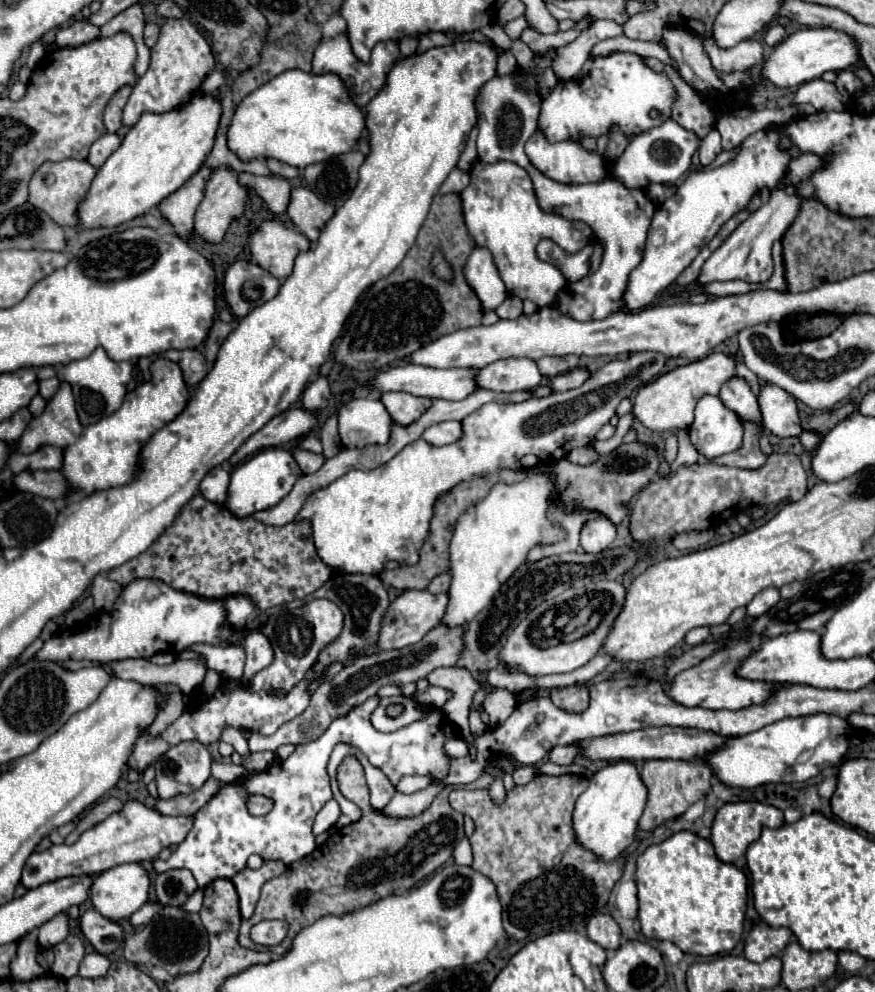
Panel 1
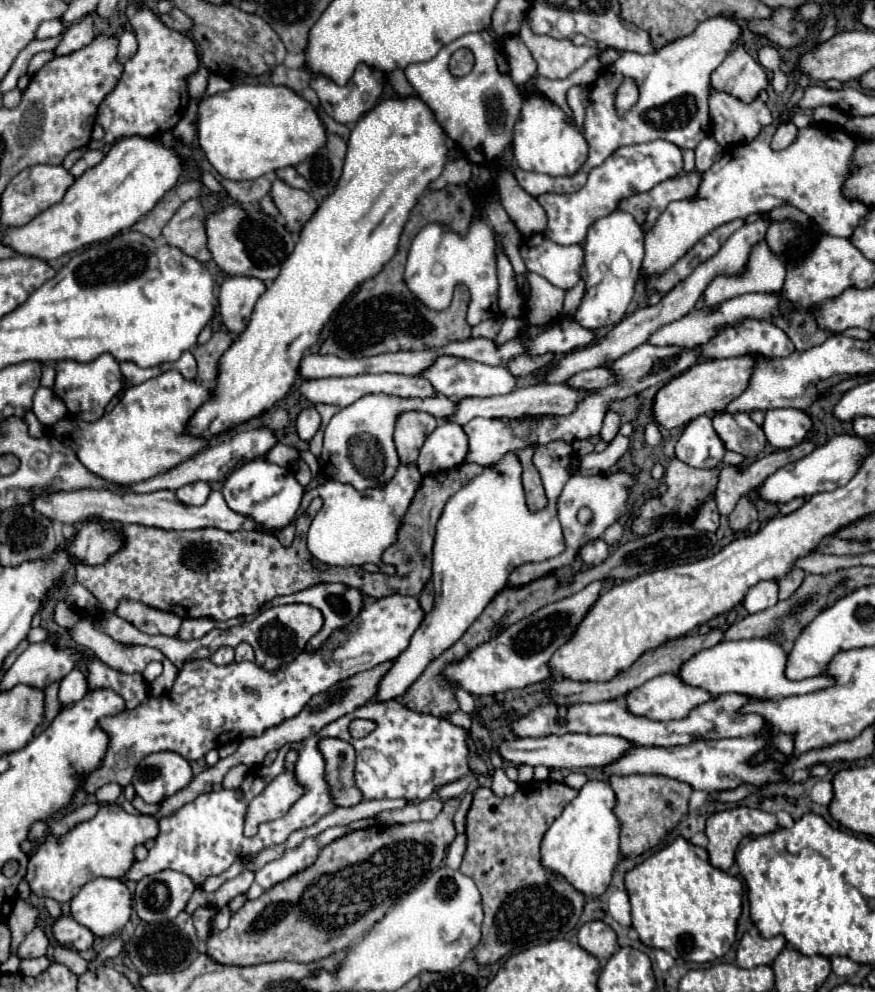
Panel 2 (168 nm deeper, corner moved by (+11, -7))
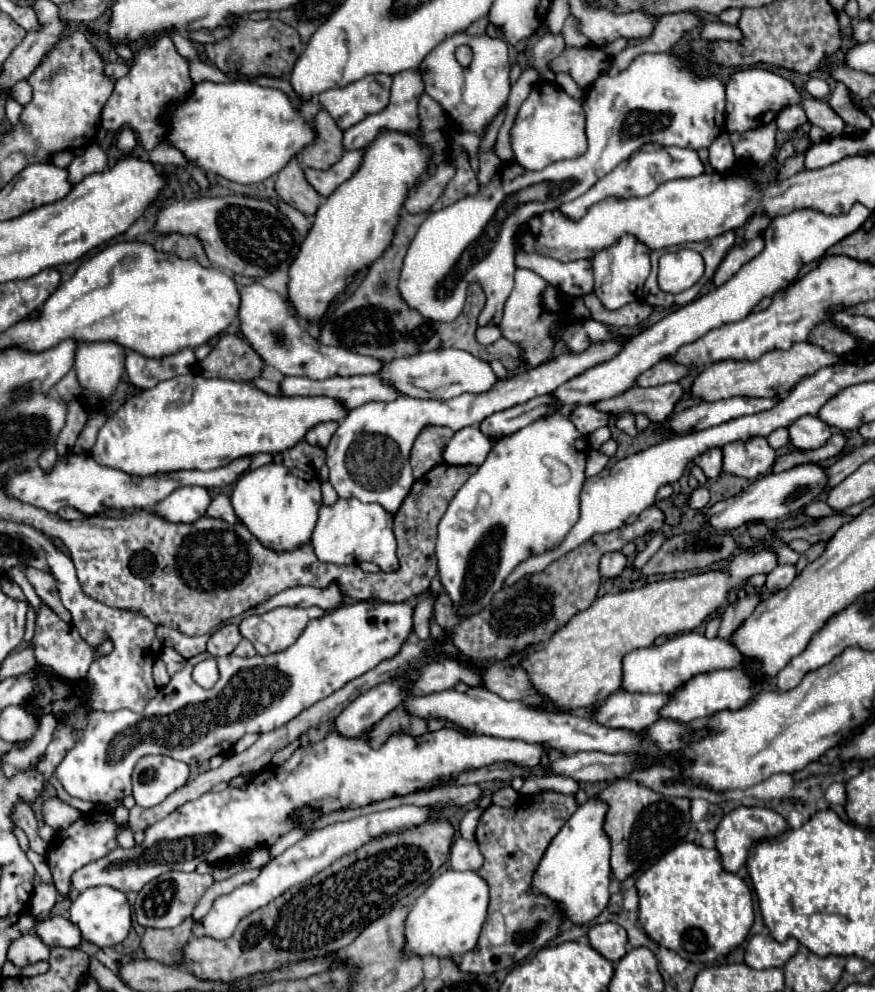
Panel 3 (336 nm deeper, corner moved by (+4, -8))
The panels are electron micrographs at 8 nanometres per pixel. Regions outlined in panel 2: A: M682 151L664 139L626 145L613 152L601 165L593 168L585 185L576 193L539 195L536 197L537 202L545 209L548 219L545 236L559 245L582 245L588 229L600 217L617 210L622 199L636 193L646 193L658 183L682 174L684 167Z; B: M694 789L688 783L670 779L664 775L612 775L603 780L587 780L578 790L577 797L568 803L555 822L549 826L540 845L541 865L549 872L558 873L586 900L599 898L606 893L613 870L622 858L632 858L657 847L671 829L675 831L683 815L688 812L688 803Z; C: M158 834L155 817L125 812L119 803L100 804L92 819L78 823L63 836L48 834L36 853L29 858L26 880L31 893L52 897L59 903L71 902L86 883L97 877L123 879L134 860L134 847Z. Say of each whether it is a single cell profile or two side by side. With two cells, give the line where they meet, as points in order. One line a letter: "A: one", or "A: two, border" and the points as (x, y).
A: one
B: two, border (606, 779), (615, 798), (612, 812), (619, 824), (618, 851), (621, 856)
C: one

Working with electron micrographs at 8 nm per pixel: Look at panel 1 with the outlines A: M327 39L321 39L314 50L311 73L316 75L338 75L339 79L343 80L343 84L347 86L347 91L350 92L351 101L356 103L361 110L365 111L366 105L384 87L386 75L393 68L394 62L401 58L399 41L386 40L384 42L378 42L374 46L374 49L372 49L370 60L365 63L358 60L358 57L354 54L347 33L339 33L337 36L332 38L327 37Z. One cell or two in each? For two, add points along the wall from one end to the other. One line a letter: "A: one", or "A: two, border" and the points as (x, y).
A: one

